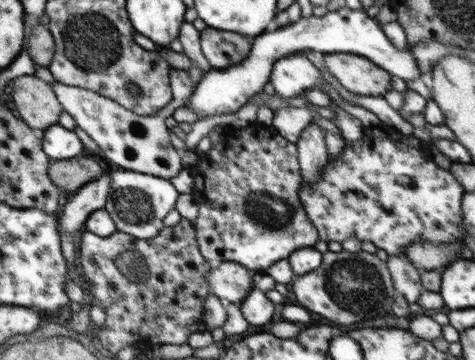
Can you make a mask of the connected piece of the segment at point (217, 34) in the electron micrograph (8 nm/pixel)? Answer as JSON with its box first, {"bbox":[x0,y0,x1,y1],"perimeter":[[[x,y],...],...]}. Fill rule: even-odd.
{"bbox":[200,26,252,70],"perimeter":[[[207,26],[200,38],[201,51],[213,70],[232,67],[250,54],[252,39],[240,33]]]}

